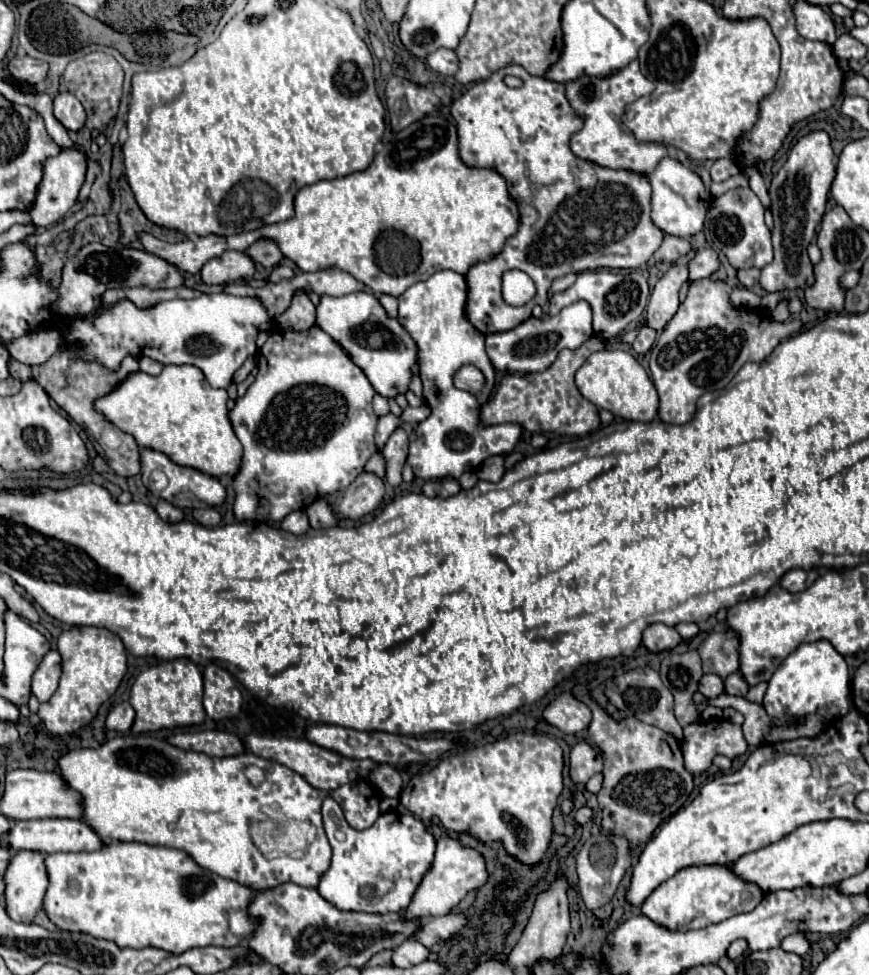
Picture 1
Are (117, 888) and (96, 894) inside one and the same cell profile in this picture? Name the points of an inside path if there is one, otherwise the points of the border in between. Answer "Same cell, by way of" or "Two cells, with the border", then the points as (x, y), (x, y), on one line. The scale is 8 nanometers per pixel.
Same cell, by way of (112, 899)

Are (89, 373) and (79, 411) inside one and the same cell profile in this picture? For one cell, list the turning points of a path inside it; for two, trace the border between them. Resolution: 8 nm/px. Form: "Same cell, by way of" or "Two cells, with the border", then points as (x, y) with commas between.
Same cell, by way of (89, 392)

